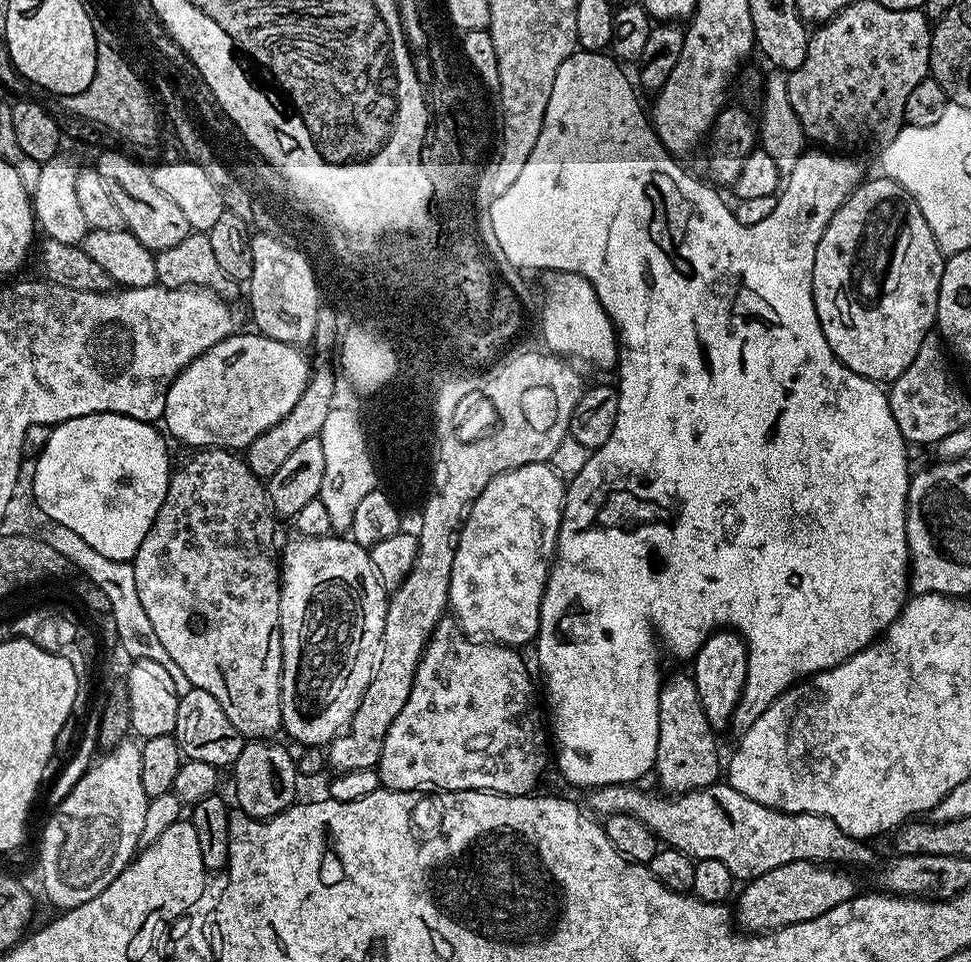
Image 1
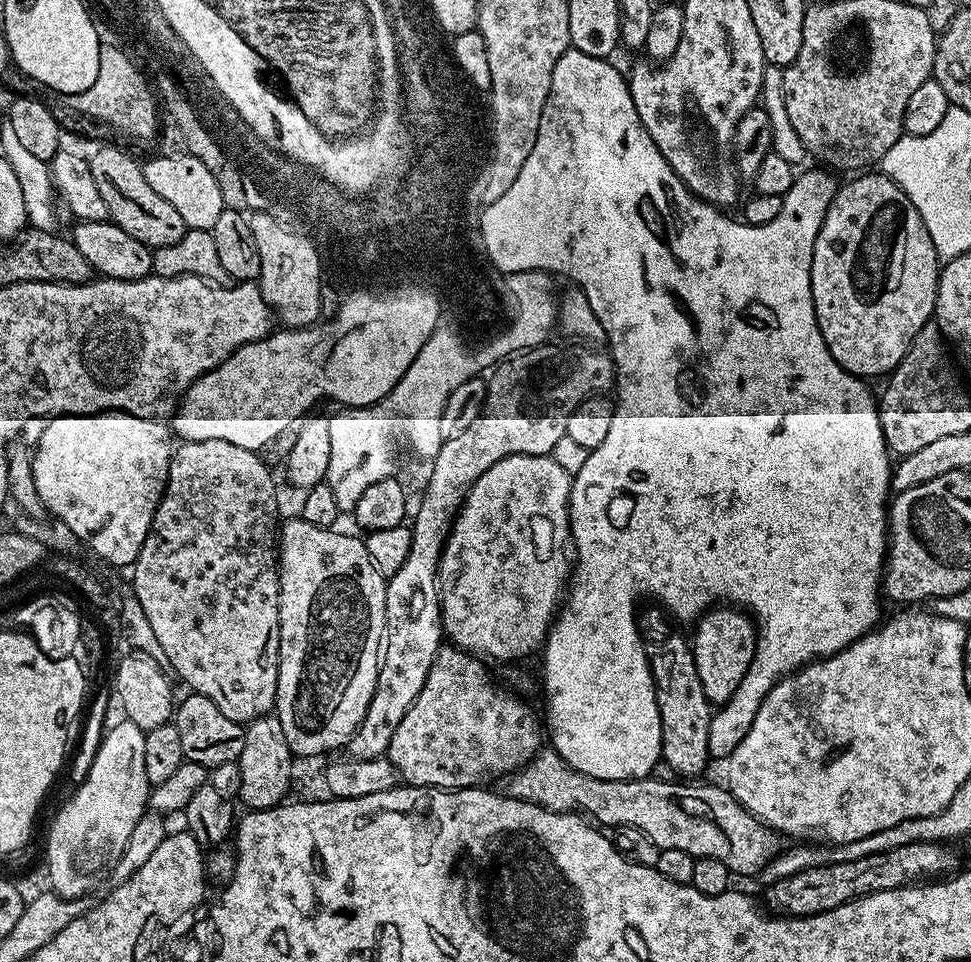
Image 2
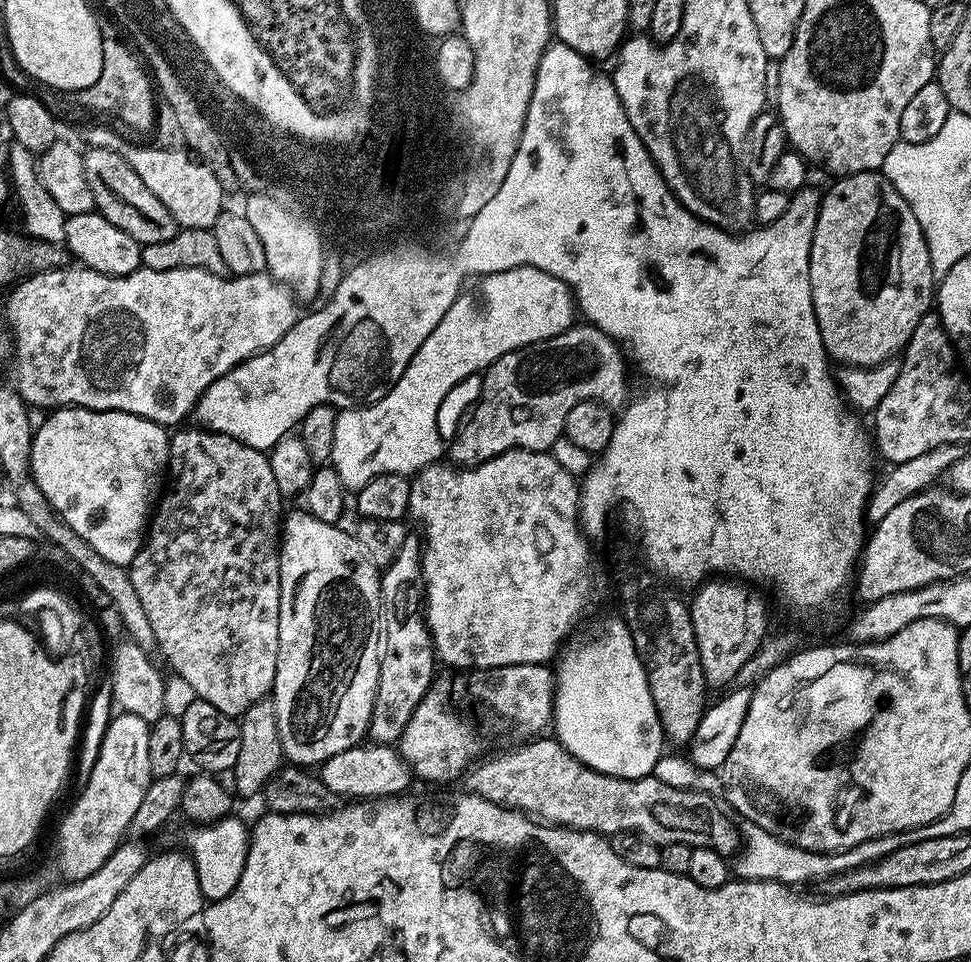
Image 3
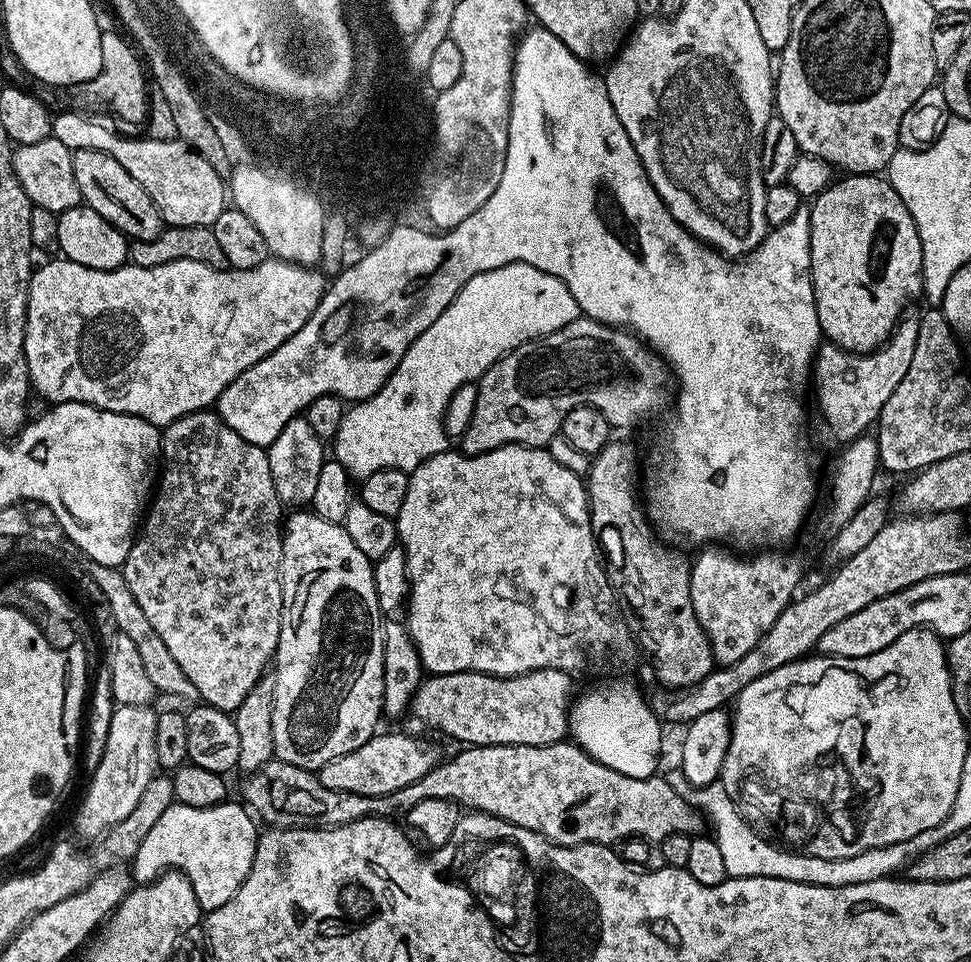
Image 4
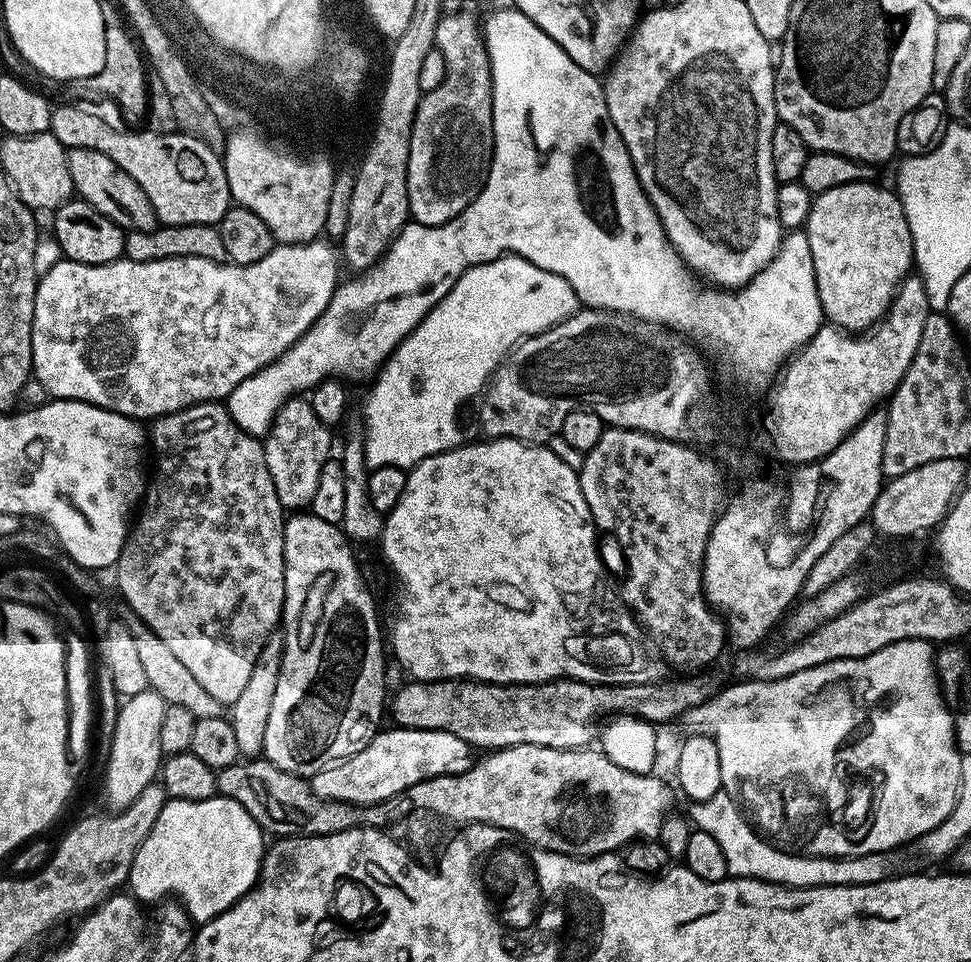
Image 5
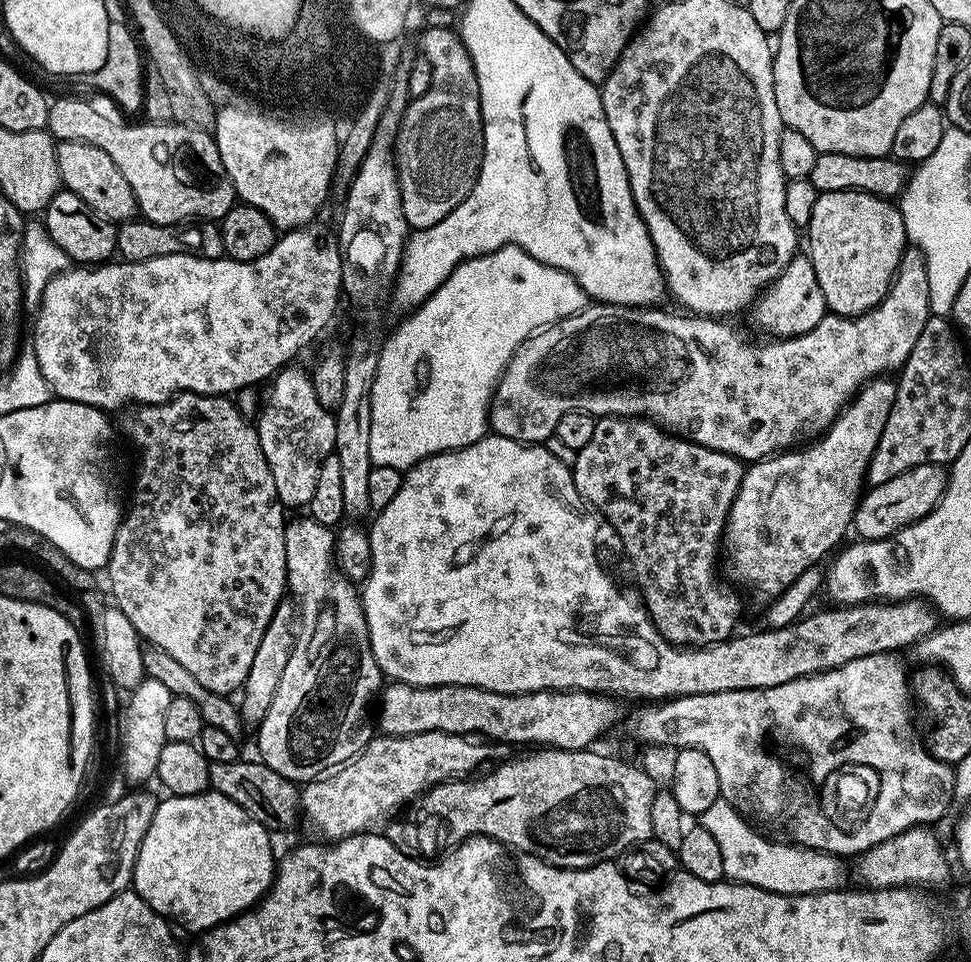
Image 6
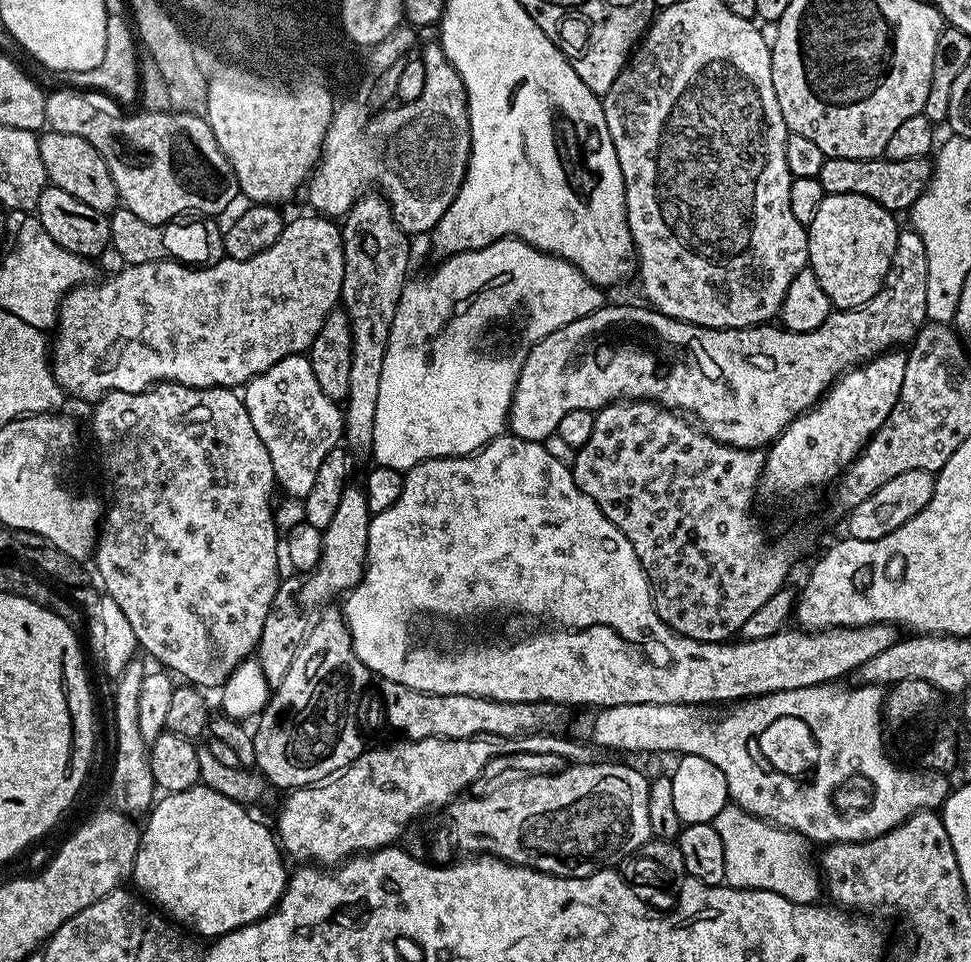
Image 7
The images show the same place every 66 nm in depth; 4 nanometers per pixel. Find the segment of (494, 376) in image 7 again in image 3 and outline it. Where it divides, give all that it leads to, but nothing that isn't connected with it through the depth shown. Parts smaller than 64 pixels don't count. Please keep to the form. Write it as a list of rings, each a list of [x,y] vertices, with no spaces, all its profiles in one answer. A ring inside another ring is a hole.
[[[511,268],[505,272],[495,272],[489,276],[483,277],[479,281],[480,284],[480,300],[475,300],[472,296],[461,294],[450,306],[450,310],[446,310],[446,314],[442,318],[442,322],[438,322],[438,326],[434,326],[434,330],[430,330],[430,338],[426,338],[426,342],[422,342],[422,346],[418,346],[418,354],[414,354],[414,358],[410,358],[410,362],[406,366],[406,370],[402,374],[402,378],[398,378],[398,382],[393,386],[386,395],[378,402],[373,404],[365,404],[362,408],[345,408],[337,411],[336,425],[334,426],[334,446],[330,457],[331,467],[336,469],[338,478],[342,478],[345,489],[359,490],[362,486],[366,486],[366,482],[370,482],[370,478],[378,478],[378,474],[386,474],[393,472],[394,474],[402,474],[411,477],[413,474],[420,472],[427,464],[437,463],[441,459],[440,456],[445,455],[446,440],[440,437],[440,407],[444,404],[444,399],[463,382],[467,376],[483,373],[484,369],[489,368],[498,358],[502,358],[502,354],[510,354],[519,348],[525,348],[528,344],[537,344],[543,340],[554,338],[558,334],[562,334],[567,328],[573,327],[574,319],[572,315],[577,315],[578,308],[574,303],[574,297],[568,287],[558,278],[554,278],[550,274],[546,274],[537,268]]]

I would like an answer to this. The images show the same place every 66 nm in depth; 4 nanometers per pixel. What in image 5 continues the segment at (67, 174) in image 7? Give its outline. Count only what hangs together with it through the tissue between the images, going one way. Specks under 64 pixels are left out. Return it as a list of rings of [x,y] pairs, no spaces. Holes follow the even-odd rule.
[[[69,148],[67,158],[75,195],[94,206],[98,214],[110,218],[110,222],[123,228],[125,233],[153,232],[157,228],[156,211],[154,206],[150,206],[150,198],[146,198],[146,190],[142,190],[142,186],[138,186],[122,166],[118,166],[118,162],[89,148]]]

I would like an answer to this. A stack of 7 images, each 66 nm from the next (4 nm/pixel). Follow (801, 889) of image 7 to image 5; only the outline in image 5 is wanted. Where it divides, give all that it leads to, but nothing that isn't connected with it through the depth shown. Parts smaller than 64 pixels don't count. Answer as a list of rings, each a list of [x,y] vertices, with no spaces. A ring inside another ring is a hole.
[[[723,790],[710,798],[691,805],[690,820],[699,831],[711,834],[726,854],[728,875],[745,880],[765,880],[771,884],[784,884],[788,888],[821,888],[822,886],[862,886],[886,879],[889,857],[883,852],[865,856],[810,856],[785,850],[775,843],[767,844],[750,825],[736,801]]]

